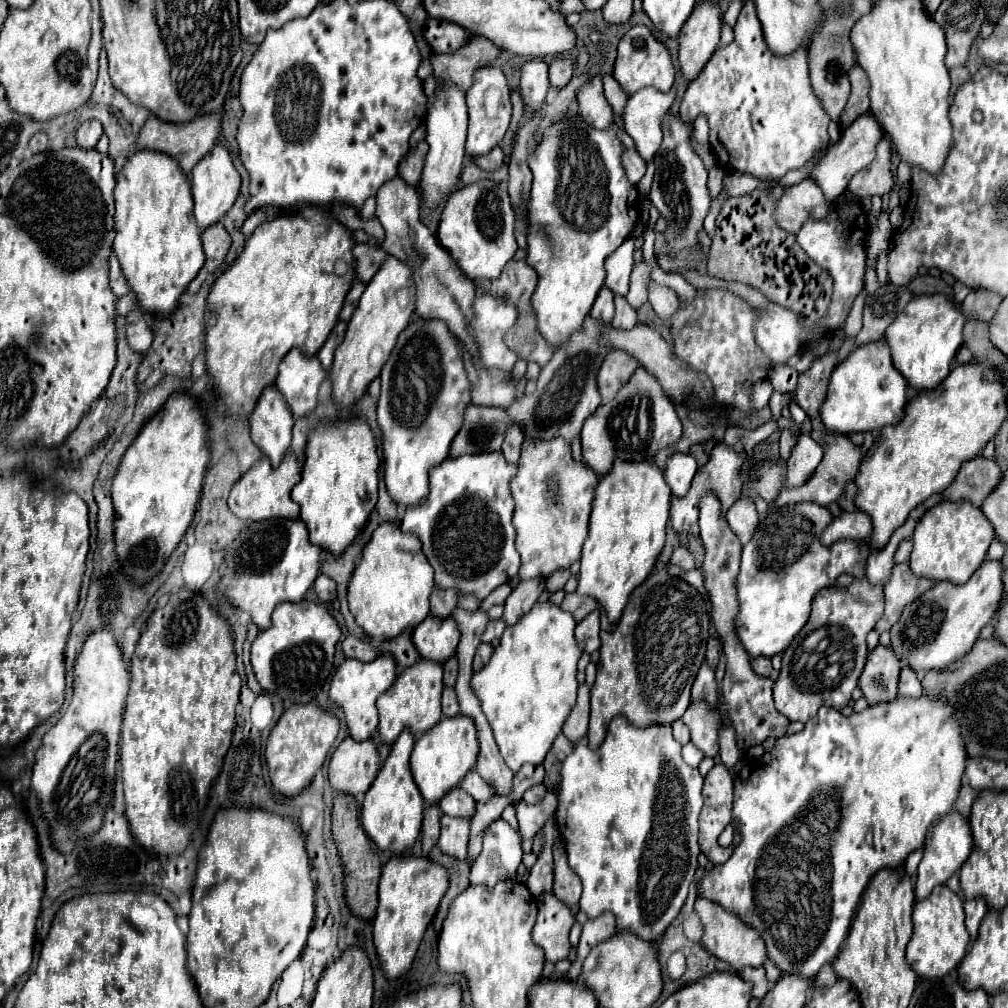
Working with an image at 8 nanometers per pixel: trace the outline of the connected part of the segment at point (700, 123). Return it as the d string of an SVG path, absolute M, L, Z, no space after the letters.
M698 118L694 120L694 126L692 126L692 138L696 142L708 142L708 122L704 118Z

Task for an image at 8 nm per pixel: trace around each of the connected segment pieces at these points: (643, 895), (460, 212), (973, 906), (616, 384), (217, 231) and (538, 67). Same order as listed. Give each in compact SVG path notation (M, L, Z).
M616 716L612 718L610 726L608 726L608 734L606 740L602 742L602 746L594 752L588 748L588 740L582 738L574 752L564 760L562 764L562 782L560 782L560 792L558 792L558 828L560 828L560 836L566 842L566 850L568 850L568 864L570 868L580 876L582 880L582 898L580 898L580 910L586 912L588 918L596 918L602 912L612 912L616 916L616 924L618 924L618 932L632 932L636 936L640 936L642 940L648 942L656 942L664 930L672 924L672 920L678 916L686 896L688 896L688 886L694 880L694 872L698 868L698 854L700 854L700 846L698 846L698 814L702 808L702 782L704 778L700 776L698 768L688 766L682 760L680 754L680 744L674 740L672 736L672 728L668 724L660 724L660 726L650 726L650 728L636 728L634 724L630 724L624 716Z
M480 180L456 190L448 198L440 216L438 240L472 280L494 280L518 250L514 238L514 220L516 216L508 192L492 180Z
M974 898L974 900L966 900L964 902L964 910L966 910L966 928L970 932L970 938L976 940L980 922L986 916L988 906L986 906L986 902L982 898Z
M626 350L610 352L598 372L598 388L602 394L602 402L612 400L638 366L640 366L638 360Z
M218 222L202 232L202 244L204 244L204 252L206 252L206 262L204 262L202 270L198 272L198 276L190 282L190 286L188 286L190 294L196 294L202 286L202 282L206 280L206 276L212 274L224 262L228 248L230 248L230 236L228 236L226 228Z
M528 60L524 62L522 66L522 80L520 80L520 94L522 94L522 100L526 106L532 108L532 112L538 112L546 100L546 92L550 88L550 82L548 82L548 64L542 62L542 60Z

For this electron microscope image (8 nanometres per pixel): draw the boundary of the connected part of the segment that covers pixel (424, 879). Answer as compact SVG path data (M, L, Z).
M410 854L392 856L384 868L378 890L378 910L374 918L374 946L384 976L388 980L404 976L418 952L422 936L432 922L438 904L448 888L448 872L440 864L428 858L416 858Z

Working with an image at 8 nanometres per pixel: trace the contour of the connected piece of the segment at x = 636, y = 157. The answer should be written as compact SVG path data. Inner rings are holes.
M622 148L622 164L626 168L626 174L632 184L638 184L646 172L646 162L640 158L640 154L634 148Z

